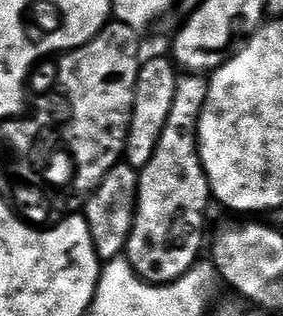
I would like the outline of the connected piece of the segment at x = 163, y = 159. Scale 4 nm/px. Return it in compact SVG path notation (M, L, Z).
M204 77L177 78L174 89L174 101L170 108L170 117L166 117L166 125L162 128L162 137L158 137L158 149L154 149L154 157L144 167L139 168L140 184L138 185L138 201L134 229L128 238L126 258L141 279L149 283L174 283L201 258L200 246L204 243L204 210L210 204L208 178L200 160L200 142L198 141L198 125L202 117L202 109L208 96L208 79Z

